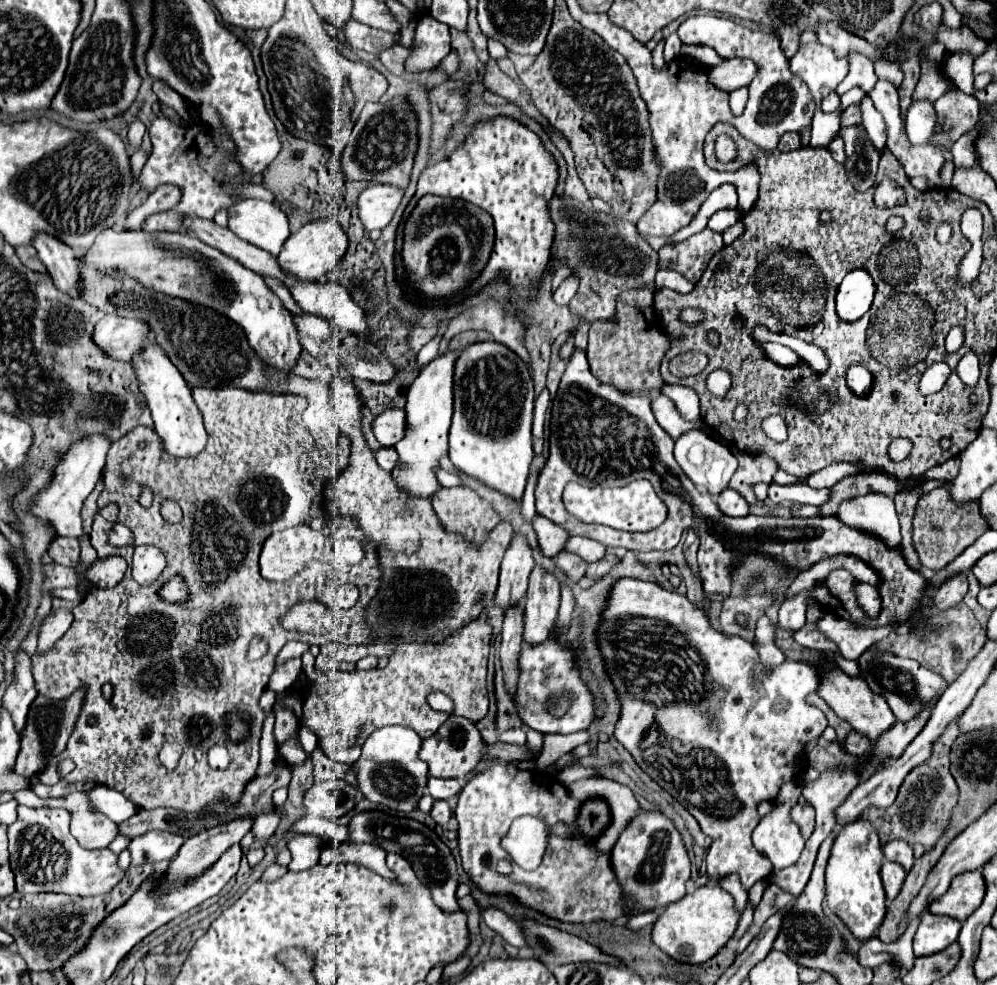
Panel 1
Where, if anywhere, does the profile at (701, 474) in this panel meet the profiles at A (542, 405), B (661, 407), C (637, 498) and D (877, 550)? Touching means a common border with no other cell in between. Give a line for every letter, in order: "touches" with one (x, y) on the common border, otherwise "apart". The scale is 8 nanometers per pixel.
A: apart
B: touches (686, 431)
C: apart
D: touches (687, 475)

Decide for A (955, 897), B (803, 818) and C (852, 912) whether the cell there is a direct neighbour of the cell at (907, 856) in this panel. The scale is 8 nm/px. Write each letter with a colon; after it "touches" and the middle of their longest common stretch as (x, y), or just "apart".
A: apart
B: apart
C: touches (883, 852)

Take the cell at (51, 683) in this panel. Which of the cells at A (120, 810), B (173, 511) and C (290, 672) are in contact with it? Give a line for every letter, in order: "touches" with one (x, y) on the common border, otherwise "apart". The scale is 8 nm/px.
A: touches (120, 793)
B: touches (180, 509)
C: touches (270, 676)

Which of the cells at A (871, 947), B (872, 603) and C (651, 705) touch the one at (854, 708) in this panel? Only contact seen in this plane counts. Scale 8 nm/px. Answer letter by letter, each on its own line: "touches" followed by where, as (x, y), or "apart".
A: apart
B: apart
C: touches (821, 678)

